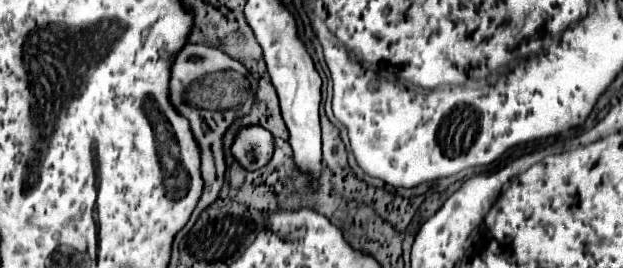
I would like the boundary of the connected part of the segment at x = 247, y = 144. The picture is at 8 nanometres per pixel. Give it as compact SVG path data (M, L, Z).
M261 126L245 128L237 134L233 144L233 156L247 170L257 170L271 160L273 136Z

